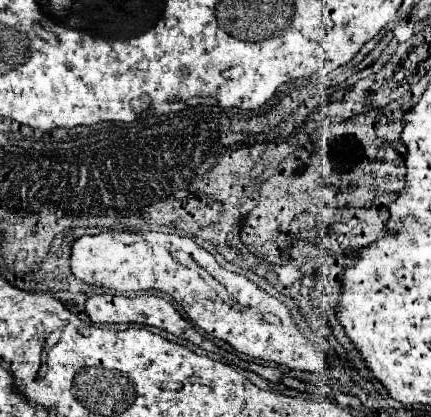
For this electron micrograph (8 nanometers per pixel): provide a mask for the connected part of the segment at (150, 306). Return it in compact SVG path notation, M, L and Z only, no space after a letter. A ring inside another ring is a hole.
M100 294L100 296L92 296L92 298L86 300L86 314L96 324L146 324L146 326L154 326L154 328L164 328L166 332L170 332L174 336L178 336L178 328L180 328L180 330L184 330L180 338L186 338L186 332L194 330L188 320L178 320L178 312L174 308L164 310L162 308L162 298L158 298L158 296L130 298L130 296Z

